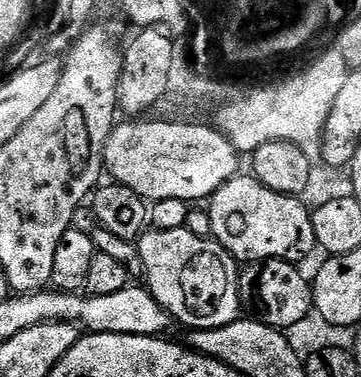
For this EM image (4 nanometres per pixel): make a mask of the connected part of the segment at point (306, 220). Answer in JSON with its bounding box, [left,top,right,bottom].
[207,173,318,264]

